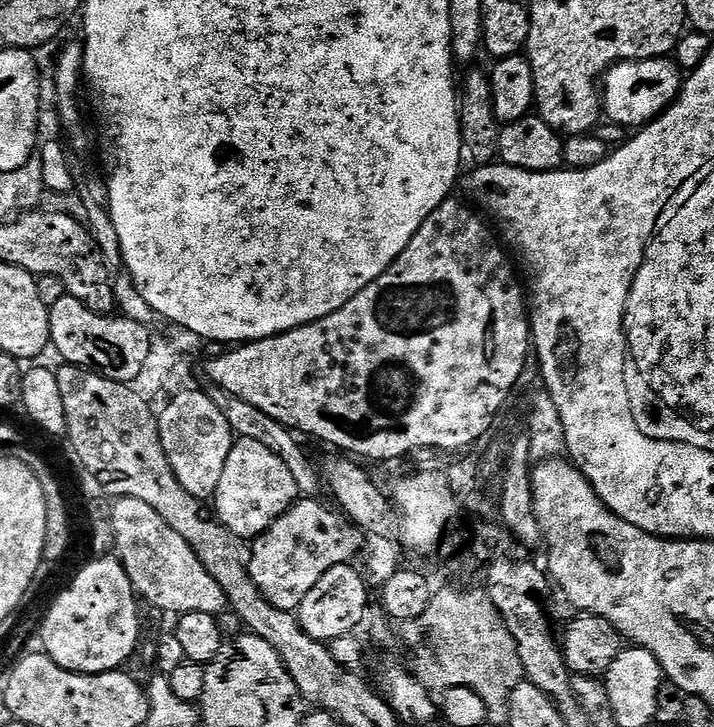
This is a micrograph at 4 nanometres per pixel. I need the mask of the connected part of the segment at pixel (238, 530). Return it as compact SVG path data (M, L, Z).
M240 438L233 443L214 497L214 515L217 520L234 534L251 541L261 536L279 516L286 514L286 510L297 499L294 477L277 453L262 446L261 442Z

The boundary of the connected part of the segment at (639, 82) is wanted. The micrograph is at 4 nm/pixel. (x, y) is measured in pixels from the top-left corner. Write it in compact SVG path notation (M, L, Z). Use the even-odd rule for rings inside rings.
M675 59L621 60L602 77L603 115L626 129L639 130L658 119L675 102L681 83L682 69Z

